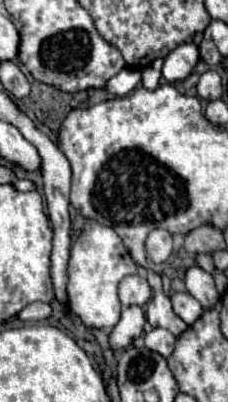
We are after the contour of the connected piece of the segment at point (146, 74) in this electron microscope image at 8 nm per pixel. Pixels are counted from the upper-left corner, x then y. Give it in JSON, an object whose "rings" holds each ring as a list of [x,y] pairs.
{"rings":[[[157,58],[149,68],[143,70],[143,86],[147,90],[155,90],[161,82],[161,66],[163,66],[163,60]]]}

